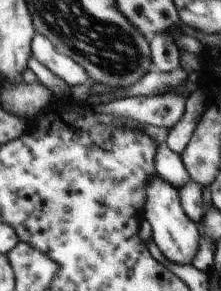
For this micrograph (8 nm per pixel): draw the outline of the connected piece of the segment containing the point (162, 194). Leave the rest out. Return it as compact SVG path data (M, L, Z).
M151 176L145 184L145 213L144 218L152 226L154 244L160 249L164 257L178 264L205 264L204 258L198 257L199 232L185 214L179 199L179 189L160 177Z

